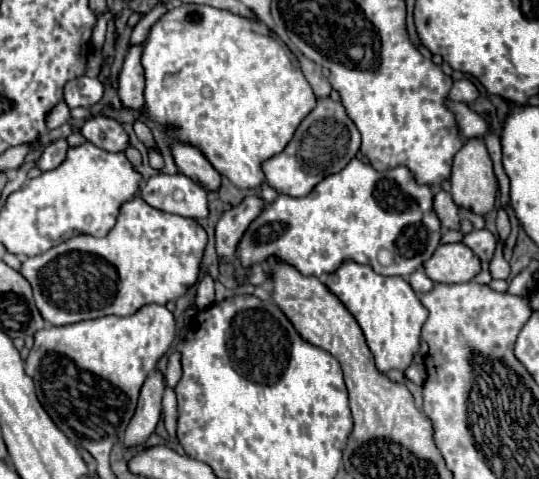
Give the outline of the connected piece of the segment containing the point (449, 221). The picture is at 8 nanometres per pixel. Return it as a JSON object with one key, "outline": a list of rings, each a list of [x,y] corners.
{"outline":[[[443,189],[435,191],[433,209],[435,209],[443,229],[459,229],[459,209],[447,191],[443,191]]]}

